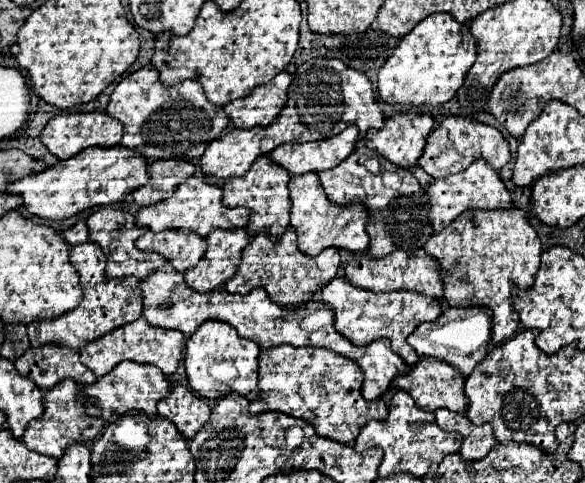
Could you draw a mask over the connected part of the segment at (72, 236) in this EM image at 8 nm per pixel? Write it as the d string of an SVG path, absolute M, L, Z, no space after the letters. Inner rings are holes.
M79 219L73 227L69 227L67 231L63 231L63 239L65 239L69 245L85 243L85 241L89 239L89 229L87 229L85 219Z

